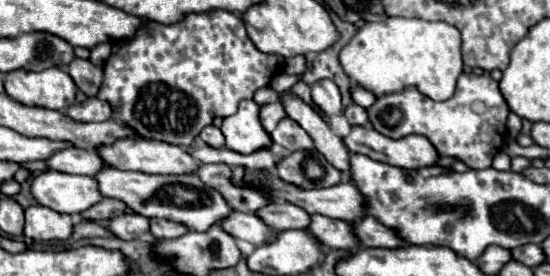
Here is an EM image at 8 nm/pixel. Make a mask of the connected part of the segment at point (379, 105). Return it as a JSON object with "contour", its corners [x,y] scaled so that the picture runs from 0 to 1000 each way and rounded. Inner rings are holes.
{"contour":[[[838,268],[824,355],[809,370],[791,370],[758,319],[740,312],[729,333],[685,355],[667,406],[678,464],[707,500],[765,486],[791,522],[802,565],[827,565],[853,609],[889,609],[896,565],[915,529],[925,384],[907,326],[907,304],[889,268]]]}

